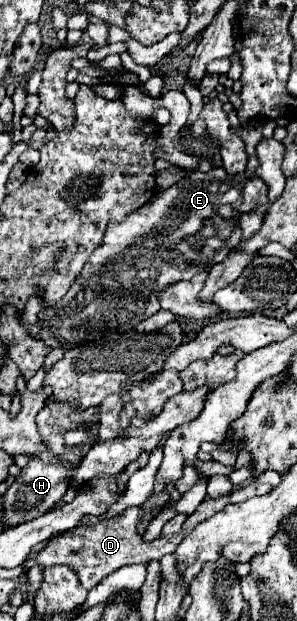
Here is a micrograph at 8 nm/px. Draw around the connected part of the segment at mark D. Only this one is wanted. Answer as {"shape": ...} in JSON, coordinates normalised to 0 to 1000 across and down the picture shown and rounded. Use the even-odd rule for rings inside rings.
{"shape":[[[892,760],[879,763],[872,770],[852,770],[852,776],[825,786],[791,786],[771,799],[751,799],[751,802],[697,802],[670,812],[670,818],[623,837],[616,850],[582,860],[582,863],[562,863],[562,866],[529,866],[515,873],[481,873],[468,857],[461,857],[461,847],[481,834],[481,818],[461,818],[461,815],[441,815],[428,818],[414,828],[401,831],[380,831],[380,834],[360,834],[360,837],[340,837],[327,844],[259,844],[253,850],[212,857],[212,860],[185,860],[172,870],[158,870],[152,882],[131,886],[131,889],[111,889],[71,911],[84,918],[111,915],[111,911],[185,911],[185,908],[219,908],[232,915],[253,915],[259,928],[266,928],[266,937],[279,940],[279,947],[306,950],[313,944],[327,944],[340,937],[340,931],[367,928],[374,921],[401,918],[407,911],[421,908],[461,908],[461,905],[488,905],[488,902],[535,902],[542,895],[556,892],[576,892],[589,886],[589,879],[684,837],[710,834],[717,828],[731,828],[737,821],[751,821],[764,815],[764,808],[811,808],[811,805],[832,805],[832,802],[852,802],[859,795],[899,795],[912,792],[919,783],[933,783],[933,773],[946,773],[946,763],[933,760]],[[293,918],[306,918],[306,924],[286,924]]]}

